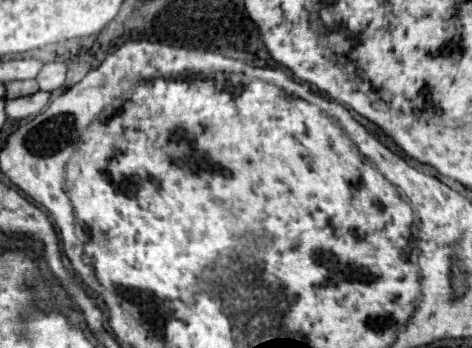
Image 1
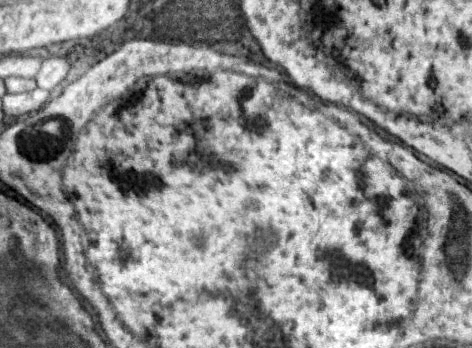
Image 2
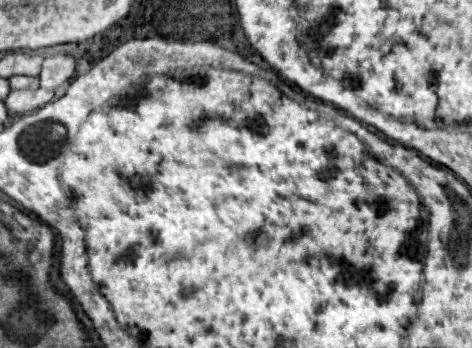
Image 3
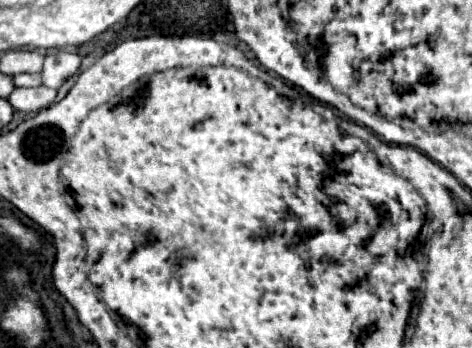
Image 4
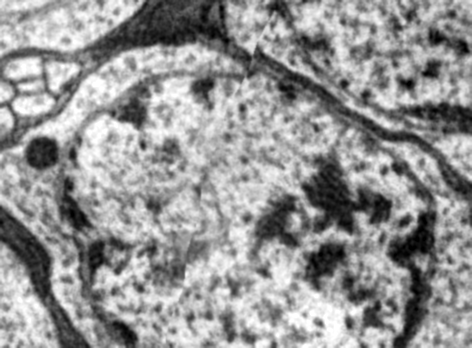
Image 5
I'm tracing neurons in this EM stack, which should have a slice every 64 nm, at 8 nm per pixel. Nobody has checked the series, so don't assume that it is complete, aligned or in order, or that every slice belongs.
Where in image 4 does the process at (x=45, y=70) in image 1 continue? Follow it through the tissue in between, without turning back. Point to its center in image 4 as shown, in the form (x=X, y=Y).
(x=58, y=68)

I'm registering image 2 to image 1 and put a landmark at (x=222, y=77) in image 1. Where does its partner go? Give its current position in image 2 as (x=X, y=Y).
(x=225, y=79)

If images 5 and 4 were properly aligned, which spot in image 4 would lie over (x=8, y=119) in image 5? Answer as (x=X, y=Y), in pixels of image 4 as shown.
(x=10, y=111)

